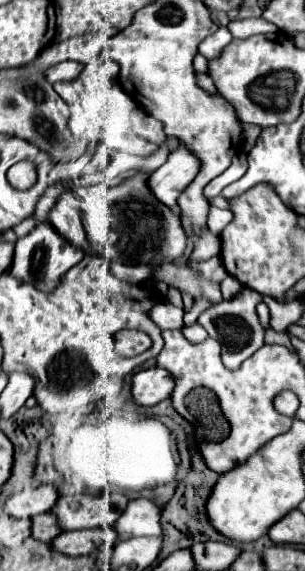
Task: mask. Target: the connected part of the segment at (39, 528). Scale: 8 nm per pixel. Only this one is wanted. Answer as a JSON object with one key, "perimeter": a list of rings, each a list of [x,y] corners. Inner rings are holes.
{"perimeter":[[[45,512],[45,514],[39,514],[37,518],[33,518],[33,538],[41,540],[41,542],[51,542],[59,534],[61,534],[61,528],[59,528],[57,516],[53,512]]]}

